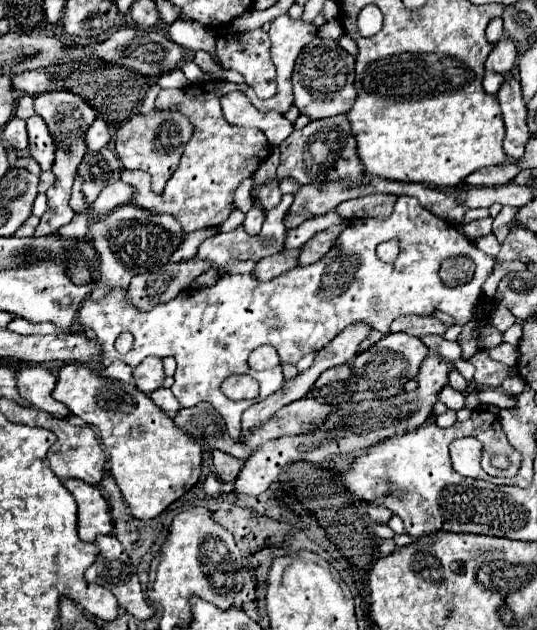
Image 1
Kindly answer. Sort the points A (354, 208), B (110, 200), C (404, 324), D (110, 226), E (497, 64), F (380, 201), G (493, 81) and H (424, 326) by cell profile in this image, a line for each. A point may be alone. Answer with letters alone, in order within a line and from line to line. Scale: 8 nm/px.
A F
B
C H
D
E
G

